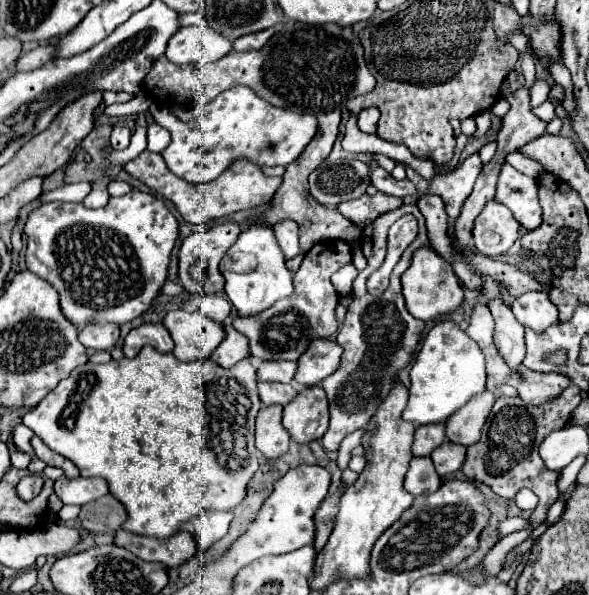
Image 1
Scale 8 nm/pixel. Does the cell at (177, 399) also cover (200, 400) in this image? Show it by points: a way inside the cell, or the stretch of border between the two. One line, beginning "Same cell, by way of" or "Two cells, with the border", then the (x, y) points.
Same cell, by way of (188, 405)

